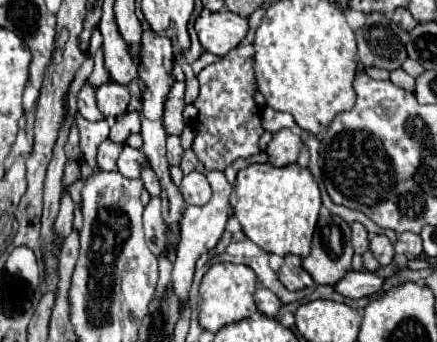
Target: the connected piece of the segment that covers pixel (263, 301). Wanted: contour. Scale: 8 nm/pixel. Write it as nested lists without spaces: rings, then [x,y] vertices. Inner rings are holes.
[[[257,288],[255,292],[255,304],[257,304],[257,310],[265,316],[271,316],[275,318],[279,312],[281,312],[281,300],[267,288]]]

